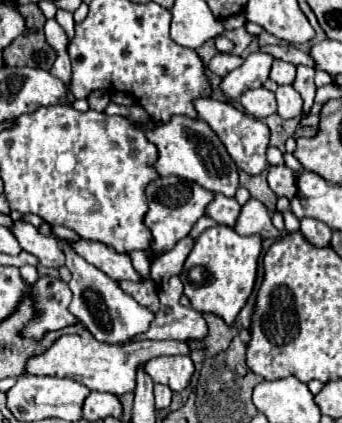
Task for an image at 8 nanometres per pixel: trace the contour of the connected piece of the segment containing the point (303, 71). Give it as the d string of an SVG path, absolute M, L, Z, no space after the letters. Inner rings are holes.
M297 66L297 80L293 84L293 88L301 94L301 98L305 100L305 106L303 106L303 116L305 118L313 106L313 98L315 98L315 82L313 82L313 76L315 76L315 70L309 68L309 66Z

